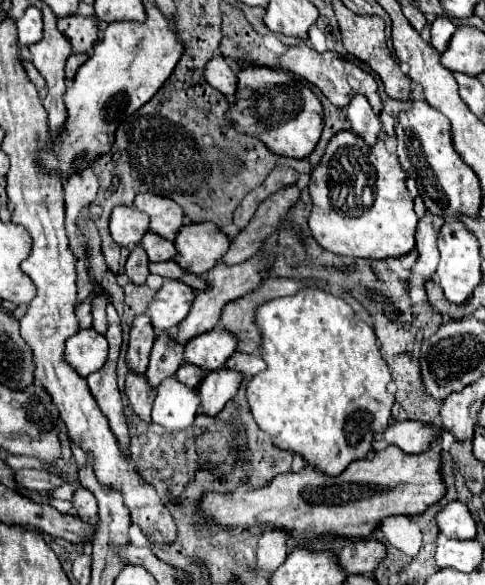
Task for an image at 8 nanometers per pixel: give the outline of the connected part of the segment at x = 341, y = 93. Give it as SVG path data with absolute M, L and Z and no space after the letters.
M297 45L297 47L289 47L281 57L279 57L279 69L283 71L289 71L289 73L295 73L303 79L307 79L311 85L319 87L323 91L323 95L335 105L335 107L345 107L349 103L349 97L353 97L355 93L363 93L367 97L367 101L371 103L375 115L379 117L385 133L389 137L395 137L395 119L389 117L385 111L383 111L383 105L381 105L381 99L377 95L377 83L375 79L365 73L363 69L359 69L357 65L349 63L345 57L341 57L339 53L333 53L333 51L325 51L325 53L317 53L315 49L307 47L307 45Z

